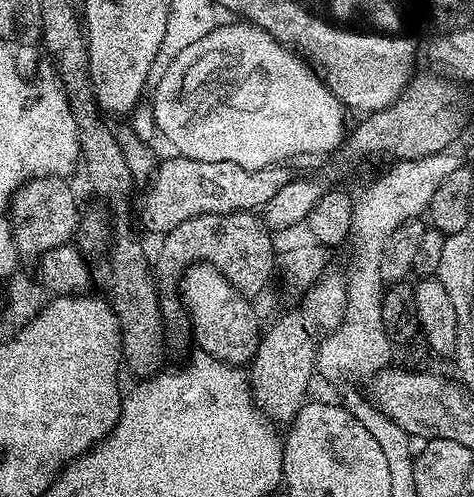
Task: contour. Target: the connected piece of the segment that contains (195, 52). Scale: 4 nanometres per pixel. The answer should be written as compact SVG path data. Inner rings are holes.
M244 21L222 22L207 37L199 37L195 45L187 45L167 70L160 72L161 80L153 91L153 119L161 130L161 135L174 147L172 149L178 156L195 158L199 161L235 161L235 165L243 165L243 169L263 169L274 165L284 164L284 159L293 159L296 155L325 155L328 151L336 152L342 146L347 134L345 127L346 108L340 99L331 93L331 89L325 84L324 78L298 52L288 48L275 37L271 37L263 29L254 27L253 24Z

